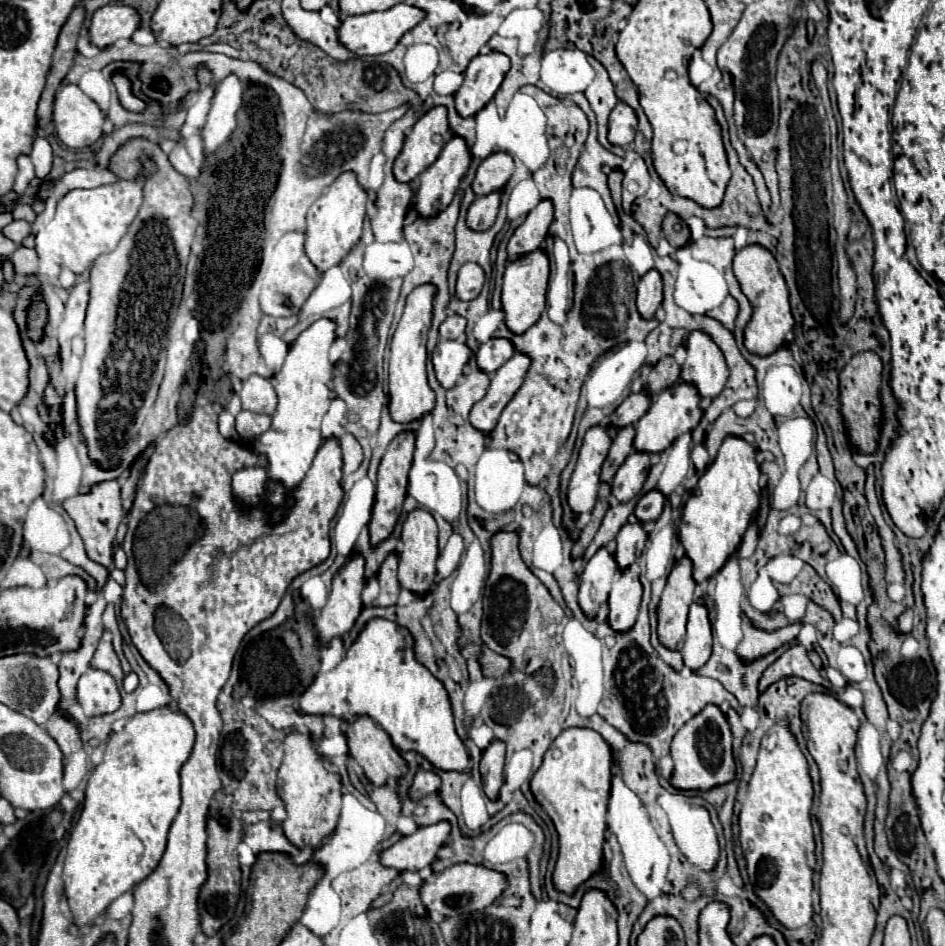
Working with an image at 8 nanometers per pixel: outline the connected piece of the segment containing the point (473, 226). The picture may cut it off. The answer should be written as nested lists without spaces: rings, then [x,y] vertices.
[[[499,191],[489,193],[485,197],[477,197],[467,211],[467,217],[465,217],[467,227],[471,231],[487,231],[495,223],[495,217],[499,211],[499,199],[501,199]]]

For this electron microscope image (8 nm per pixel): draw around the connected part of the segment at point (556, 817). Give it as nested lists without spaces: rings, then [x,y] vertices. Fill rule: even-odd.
[[[565,729],[547,749],[541,767],[531,779],[535,801],[551,815],[559,835],[559,855],[553,871],[553,887],[561,893],[575,889],[595,875],[603,863],[607,829],[607,799],[611,789],[613,753],[593,729]]]

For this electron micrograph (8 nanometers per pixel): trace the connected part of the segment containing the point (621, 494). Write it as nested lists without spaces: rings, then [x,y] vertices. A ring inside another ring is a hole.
[[[631,453],[623,465],[619,467],[619,471],[613,477],[611,483],[611,493],[617,497],[617,501],[631,501],[633,497],[639,495],[647,473],[651,467],[651,457],[647,453]]]

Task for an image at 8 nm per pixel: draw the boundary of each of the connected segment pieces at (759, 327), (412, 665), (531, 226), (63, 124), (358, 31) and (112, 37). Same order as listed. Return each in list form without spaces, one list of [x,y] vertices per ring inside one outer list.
[[[747,245],[737,251],[733,259],[733,273],[739,281],[743,295],[749,299],[753,307],[753,315],[745,327],[745,347],[755,355],[771,355],[779,347],[785,345],[787,333],[793,329],[793,315],[789,307],[789,293],[785,281],[781,281],[781,273],[775,257],[763,249],[761,245]]]
[[[371,619],[365,625],[345,659],[329,673],[317,675],[299,695],[297,711],[301,715],[333,715],[345,721],[355,715],[369,715],[387,731],[399,751],[415,751],[441,771],[465,771],[469,767],[469,755],[455,733],[443,683],[417,663],[413,653],[405,653],[401,627],[387,619]]]
[[[541,201],[511,235],[507,243],[507,261],[517,261],[523,255],[539,249],[551,221],[553,221],[553,207],[549,201]]]
[[[63,85],[55,95],[55,131],[69,149],[93,145],[103,135],[103,121],[105,113],[77,85]]]
[[[399,3],[387,11],[375,11],[375,13],[365,13],[365,15],[355,15],[355,17],[347,17],[341,15],[341,27],[337,29],[339,33],[339,43],[349,49],[351,53],[355,53],[357,57],[365,57],[365,55],[383,55],[389,53],[399,39],[403,37],[405,31],[413,29],[421,19],[425,17],[425,13],[413,5],[405,5]]]
[[[105,5],[97,9],[89,25],[91,45],[105,49],[121,37],[131,37],[139,27],[139,13],[127,5]]]

